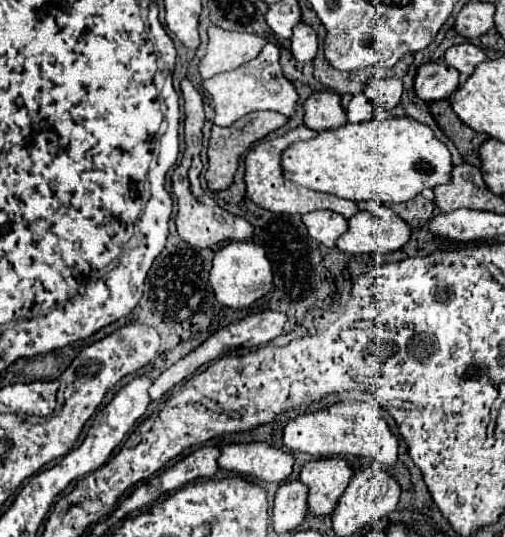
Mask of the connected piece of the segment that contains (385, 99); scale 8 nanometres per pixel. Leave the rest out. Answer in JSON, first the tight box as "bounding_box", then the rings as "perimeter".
{"bounding_box":[364,78,402,110],"perimeter":[[[372,78],[364,90],[364,94],[380,108],[392,110],[402,100],[402,80],[400,78]]]}

